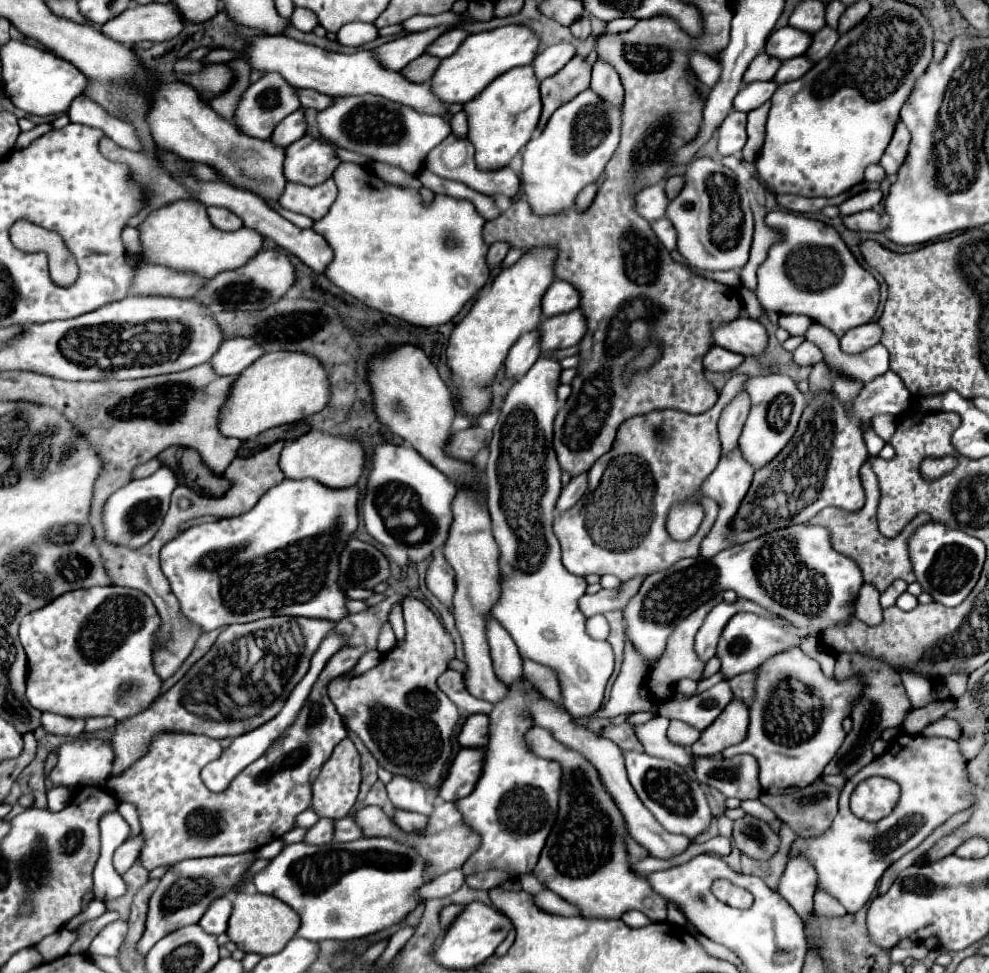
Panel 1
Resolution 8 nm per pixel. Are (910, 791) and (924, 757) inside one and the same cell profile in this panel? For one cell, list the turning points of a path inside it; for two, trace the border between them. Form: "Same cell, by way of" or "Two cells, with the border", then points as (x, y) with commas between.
Same cell, by way of (913, 774)

